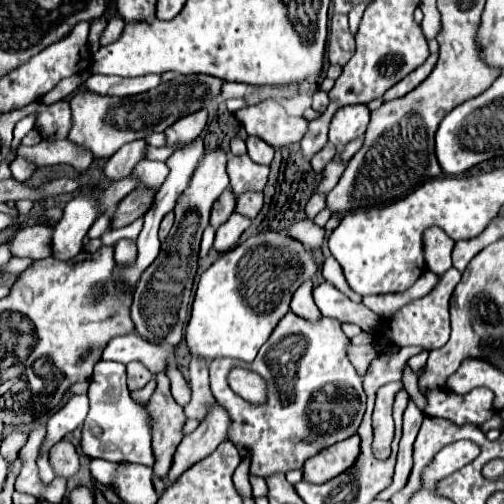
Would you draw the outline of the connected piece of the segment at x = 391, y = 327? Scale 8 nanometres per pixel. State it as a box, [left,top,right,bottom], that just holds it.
[378,267,460,349]

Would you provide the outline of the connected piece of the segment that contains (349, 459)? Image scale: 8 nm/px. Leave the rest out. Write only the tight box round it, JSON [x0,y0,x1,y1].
[304,435,360,485]

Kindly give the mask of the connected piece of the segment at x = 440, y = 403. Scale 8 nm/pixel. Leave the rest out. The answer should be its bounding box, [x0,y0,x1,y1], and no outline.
[426,387,494,425]

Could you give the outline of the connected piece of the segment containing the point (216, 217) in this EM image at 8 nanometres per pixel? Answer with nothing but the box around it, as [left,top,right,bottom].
[210,189,236,227]

